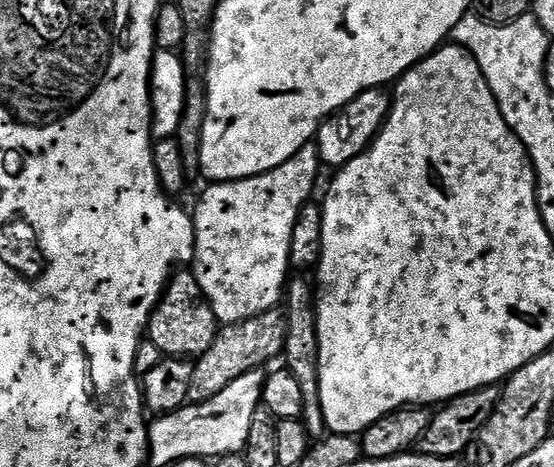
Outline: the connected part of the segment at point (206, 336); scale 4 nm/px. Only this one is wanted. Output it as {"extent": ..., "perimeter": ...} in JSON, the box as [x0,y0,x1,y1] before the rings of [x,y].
{"extent":[147,270,218,357],"perimeter":[[[179,270],[169,282],[168,290],[148,322],[147,338],[158,345],[165,356],[199,357],[212,348],[217,334],[218,320],[210,301],[202,293],[202,285],[191,270]]]}

